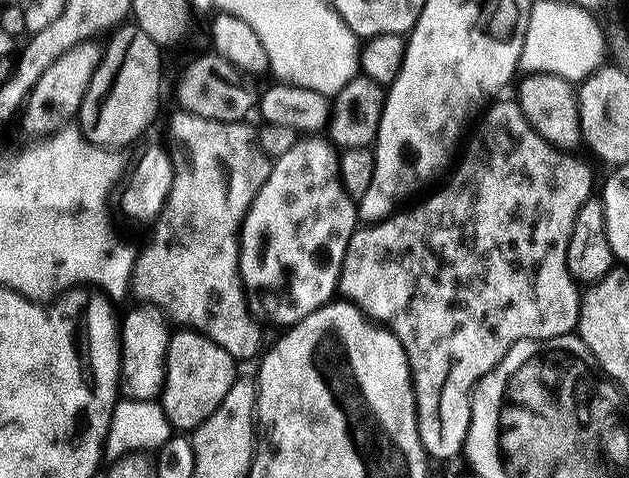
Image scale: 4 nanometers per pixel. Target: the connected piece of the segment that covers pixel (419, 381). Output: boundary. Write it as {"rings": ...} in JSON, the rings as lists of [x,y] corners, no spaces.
{"rings":[[[494,101],[485,108],[484,114],[477,120],[476,126],[473,128],[474,136],[470,139],[470,144],[461,152],[462,164],[458,168],[453,168],[454,176],[447,181],[446,187],[439,189],[435,195],[427,197],[423,203],[418,203],[415,207],[410,207],[407,211],[399,210],[397,213],[390,216],[388,219],[383,219],[380,223],[371,223],[369,225],[362,225],[354,232],[354,236],[348,241],[348,249],[344,253],[344,261],[340,269],[338,277],[338,291],[341,298],[347,303],[354,304],[367,319],[389,329],[392,334],[398,338],[400,345],[404,349],[404,353],[408,357],[408,365],[410,366],[410,378],[414,381],[414,408],[418,410],[418,432],[420,433],[420,441],[422,448],[426,450],[427,456],[431,460],[434,459],[454,459],[463,454],[466,445],[466,434],[470,428],[470,397],[474,394],[474,388],[478,380],[483,379],[490,370],[504,357],[504,353],[508,353],[508,349],[512,349],[512,345],[516,345],[516,341],[521,339],[551,339],[557,335],[569,335],[578,326],[578,305],[580,302],[580,287],[579,284],[568,273],[568,265],[566,264],[566,254],[568,253],[568,237],[572,237],[572,225],[576,221],[576,213],[580,213],[580,205],[584,205],[584,201],[588,201],[592,197],[590,191],[594,187],[594,175],[590,172],[590,167],[582,159],[577,159],[574,153],[563,153],[559,148],[554,147],[544,137],[540,137],[540,133],[534,131],[534,126],[527,121],[524,113],[518,108],[517,102],[510,101],[510,103],[498,103]]]}

